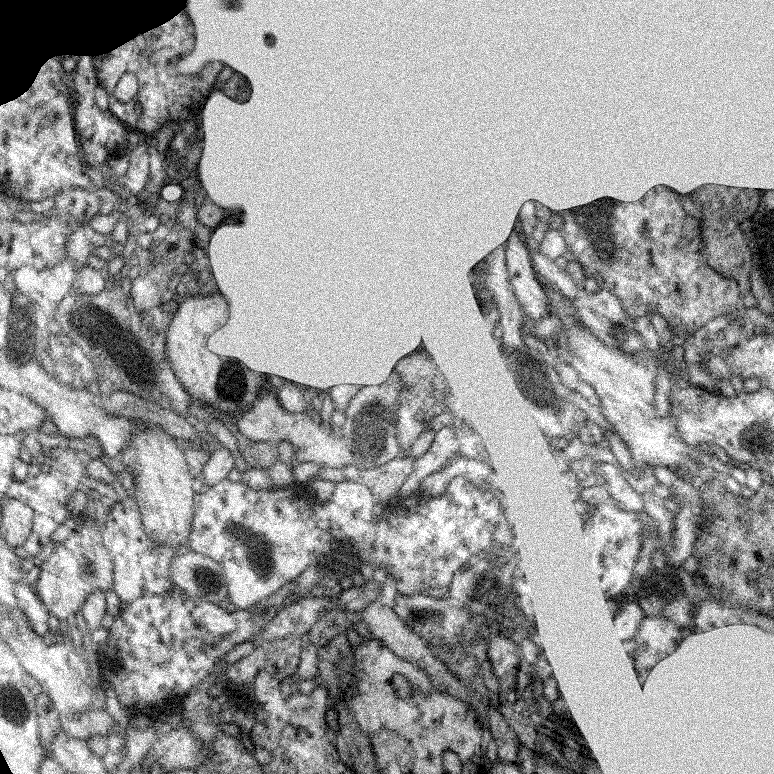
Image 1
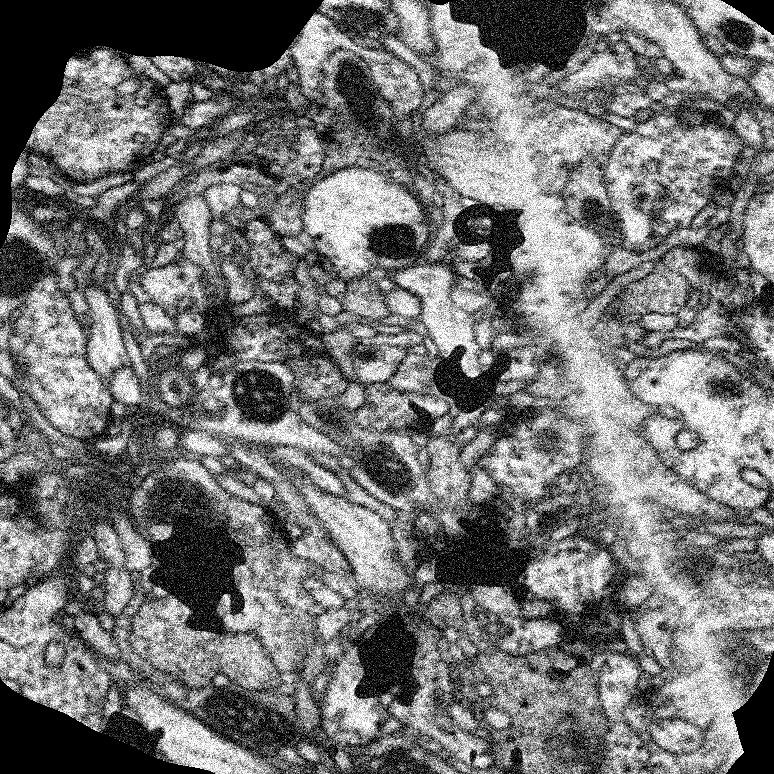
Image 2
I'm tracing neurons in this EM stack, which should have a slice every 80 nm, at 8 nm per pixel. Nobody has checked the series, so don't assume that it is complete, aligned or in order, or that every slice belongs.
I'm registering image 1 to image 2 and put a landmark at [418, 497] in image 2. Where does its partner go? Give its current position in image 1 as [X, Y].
[547, 403]

